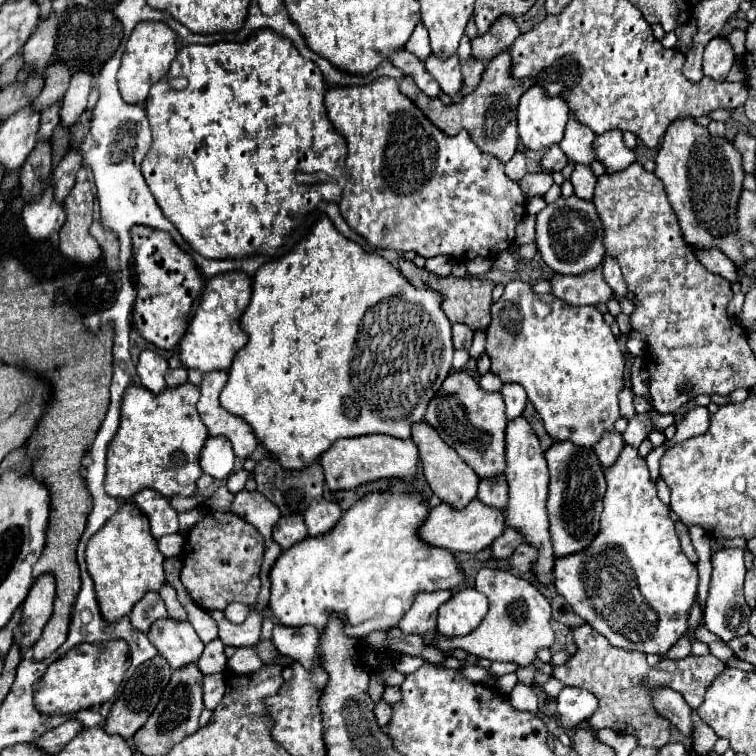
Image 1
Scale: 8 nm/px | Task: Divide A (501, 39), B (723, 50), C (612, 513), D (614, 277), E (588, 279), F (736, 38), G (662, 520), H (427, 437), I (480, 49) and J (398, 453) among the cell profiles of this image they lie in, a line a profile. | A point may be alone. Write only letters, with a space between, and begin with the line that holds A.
A I
B
C G
D
E
F
H
J

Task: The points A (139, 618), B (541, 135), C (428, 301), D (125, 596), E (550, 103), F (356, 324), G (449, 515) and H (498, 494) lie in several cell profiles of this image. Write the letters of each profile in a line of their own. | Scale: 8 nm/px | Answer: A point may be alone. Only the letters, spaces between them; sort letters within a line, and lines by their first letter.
A
B E
C F
D
G
H

